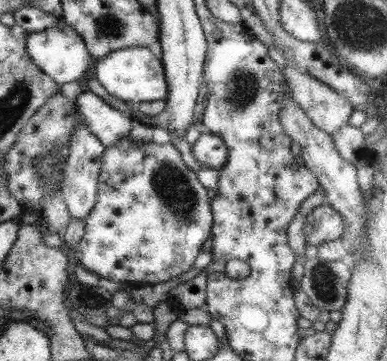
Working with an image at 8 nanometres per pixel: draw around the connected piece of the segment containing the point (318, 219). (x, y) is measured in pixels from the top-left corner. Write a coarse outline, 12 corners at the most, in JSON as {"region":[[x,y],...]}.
{"region":[[325,203],[305,213],[302,234],[317,247],[337,238],[341,215]]}

